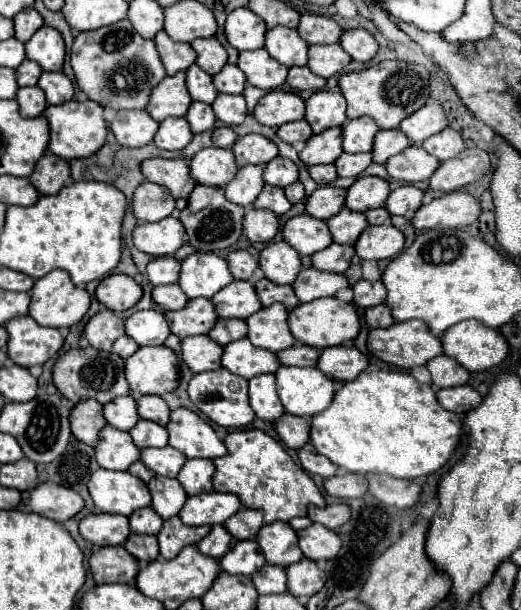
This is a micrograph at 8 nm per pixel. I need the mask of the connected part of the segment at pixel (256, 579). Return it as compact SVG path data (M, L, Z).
M265 564L251 578L253 578L253 584L259 590L259 594L283 594L287 590L287 586L285 586L285 582L287 582L285 568Z

